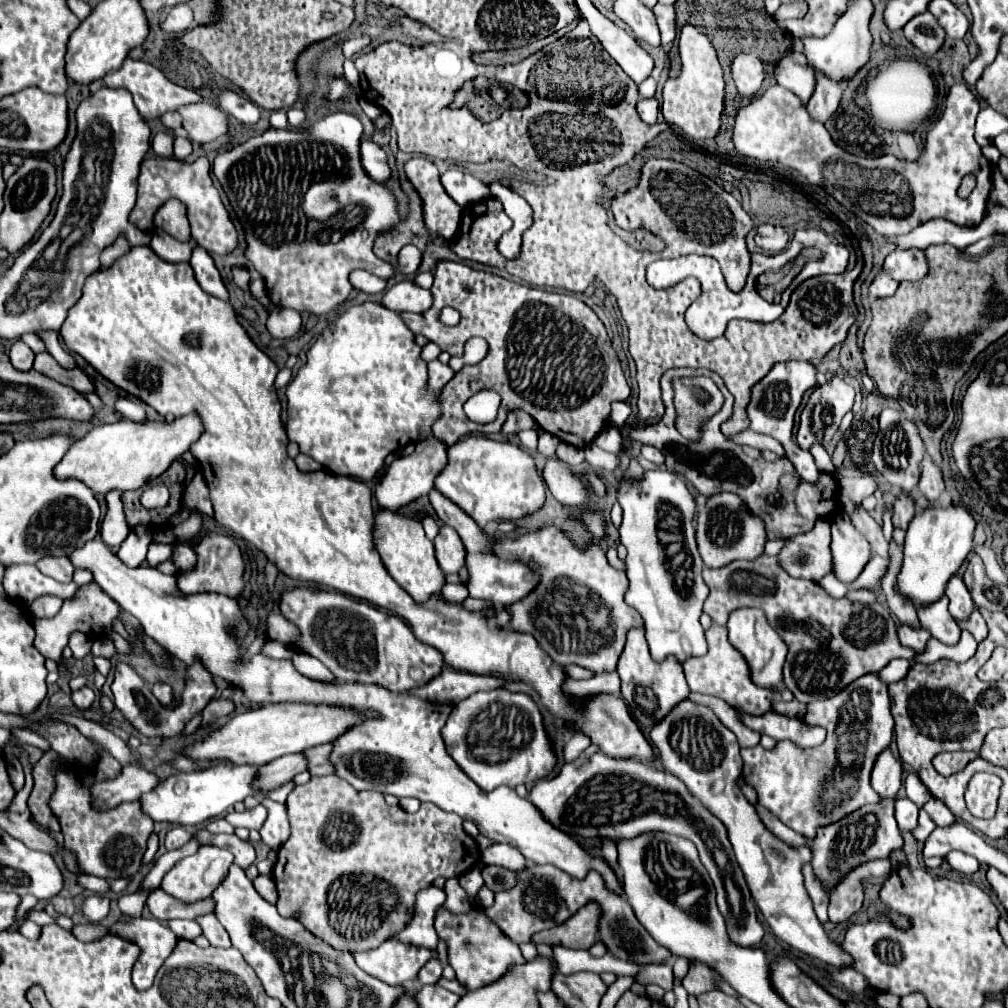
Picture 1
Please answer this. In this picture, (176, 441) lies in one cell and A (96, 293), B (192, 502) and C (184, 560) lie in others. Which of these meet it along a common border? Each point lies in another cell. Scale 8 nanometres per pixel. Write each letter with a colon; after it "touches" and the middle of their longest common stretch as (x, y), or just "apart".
A: touches (201, 425)
B: apart
C: apart

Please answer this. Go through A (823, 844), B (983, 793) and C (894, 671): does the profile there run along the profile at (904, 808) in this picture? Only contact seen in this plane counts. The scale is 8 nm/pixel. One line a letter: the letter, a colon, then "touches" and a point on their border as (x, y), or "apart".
A: touches (895, 818)
B: apart
C: apart

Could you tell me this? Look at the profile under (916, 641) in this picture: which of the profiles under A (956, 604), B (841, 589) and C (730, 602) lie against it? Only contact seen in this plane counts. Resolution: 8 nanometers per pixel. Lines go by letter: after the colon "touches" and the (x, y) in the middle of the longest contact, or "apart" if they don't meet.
A: apart
B: apart
C: touches (901, 644)

